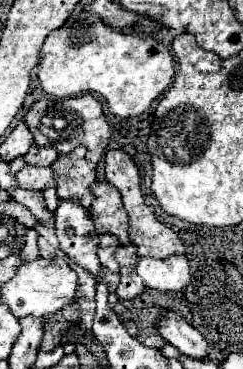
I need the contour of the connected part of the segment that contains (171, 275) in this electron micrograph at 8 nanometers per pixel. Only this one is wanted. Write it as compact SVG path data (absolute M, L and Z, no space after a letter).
M185 256L159 258L139 258L137 274L143 278L145 286L157 290L181 290L189 284L189 262Z

